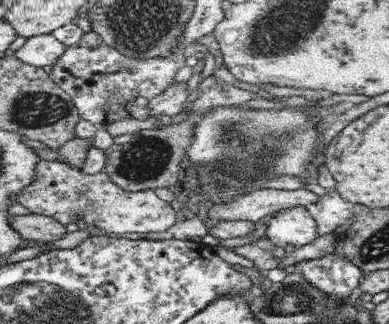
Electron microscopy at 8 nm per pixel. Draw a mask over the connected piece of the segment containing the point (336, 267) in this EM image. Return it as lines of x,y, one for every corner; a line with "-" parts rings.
335,254
301,262
298,269
312,281
322,287
324,291
330,291
338,297
343,297
354,291
360,284
358,282
362,272
359,268
347,264
336,258

